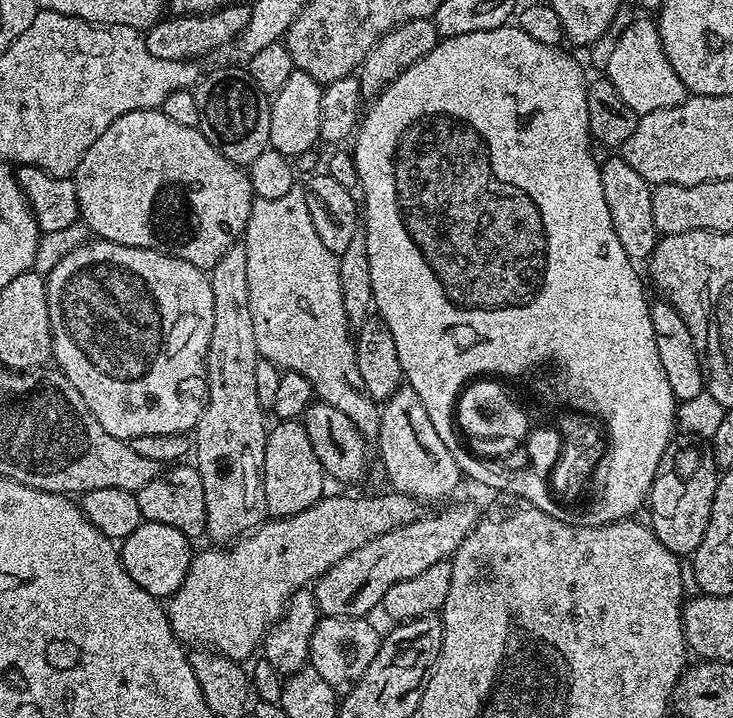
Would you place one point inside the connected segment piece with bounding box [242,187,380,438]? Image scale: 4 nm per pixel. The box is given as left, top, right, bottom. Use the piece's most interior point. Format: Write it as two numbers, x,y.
295,298

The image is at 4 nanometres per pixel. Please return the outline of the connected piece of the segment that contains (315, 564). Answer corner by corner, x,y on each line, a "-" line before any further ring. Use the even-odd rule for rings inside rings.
387,490
381,496
331,496
325,494
321,496
318,502
314,502
314,506
310,506
306,510
302,510
302,514
294,514
293,516
277,516
275,518
265,519
264,523
258,528
253,528
251,532
240,537
231,546
208,546
205,552
197,551
192,558
192,564
188,567
188,573
184,579
184,585
175,592
175,594
167,601
166,611
168,613
168,621
172,623
172,629
176,635
176,639
188,646
207,646
209,649
215,650
222,656
229,656
231,660
244,662
244,659
251,654
252,651
261,647
264,635
267,634
269,627
276,623
281,616
284,615
285,607
288,599
299,590
299,588
308,588
313,582
319,580
320,575
326,570
330,570
330,566
337,564
342,558
346,558
346,554
350,554
354,550
358,550
369,540
378,538
382,534
386,534
395,528
402,526
410,526
410,522
419,520
422,515
421,501
415,500
412,496
407,496
395,490

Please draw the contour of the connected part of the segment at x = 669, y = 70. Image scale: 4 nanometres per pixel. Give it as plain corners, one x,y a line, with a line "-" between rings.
646,16
630,23
615,42
608,56
607,79
637,115
678,105
687,99
688,91
666,58
657,23

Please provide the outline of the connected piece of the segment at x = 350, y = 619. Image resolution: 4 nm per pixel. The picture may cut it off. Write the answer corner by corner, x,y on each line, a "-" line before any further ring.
321,615
316,624
314,634
310,638
310,650
308,651
310,666
314,670
318,670
318,674
322,674
322,678
326,678
326,682
330,682
330,686
338,694
348,693
362,678
362,674
366,674
366,666
370,666
370,662
374,662
374,654
378,654
382,636
381,633
376,633
376,628
370,621
371,619
359,616

